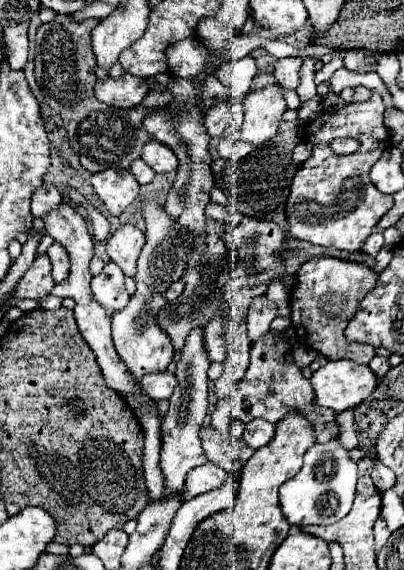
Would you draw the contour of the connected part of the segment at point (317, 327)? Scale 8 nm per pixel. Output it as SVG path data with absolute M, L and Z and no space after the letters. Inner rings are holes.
M319 256L305 262L297 270L297 284L291 290L291 322L299 344L319 352L327 360L349 358L357 364L369 364L375 356L375 348L369 344L349 342L343 332L355 314L359 300L363 300L375 288L377 278L379 274L363 264L331 256Z

